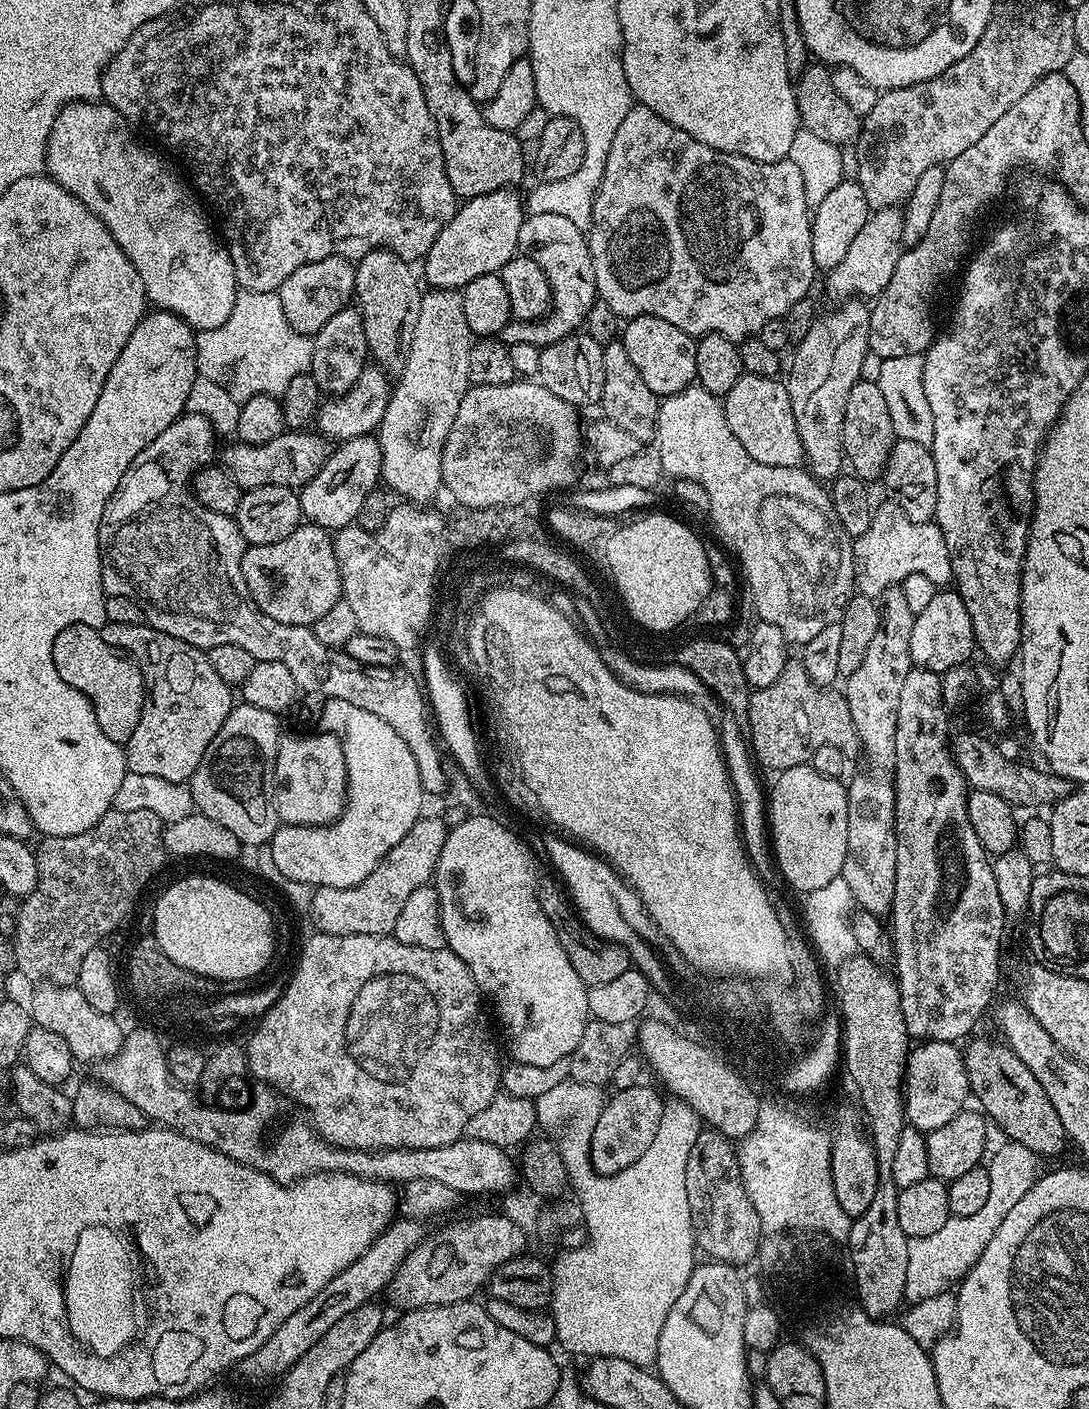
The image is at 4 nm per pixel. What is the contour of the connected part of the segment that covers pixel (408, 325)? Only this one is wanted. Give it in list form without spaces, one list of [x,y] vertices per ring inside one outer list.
[[[379,248],[355,261],[356,290],[355,303],[362,314],[366,330],[368,355],[385,373],[399,374],[404,371],[410,350],[410,338],[422,310],[422,284],[412,273],[413,265],[398,258],[398,254],[387,248]]]

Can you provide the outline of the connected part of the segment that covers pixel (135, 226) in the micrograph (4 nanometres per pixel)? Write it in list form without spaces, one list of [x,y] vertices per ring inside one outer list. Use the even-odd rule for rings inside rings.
[[[77,102],[75,104],[66,104],[58,114],[58,118],[54,122],[52,133],[48,139],[47,175],[51,176],[53,180],[57,180],[66,190],[70,190],[70,194],[74,194],[74,198],[81,200],[104,223],[106,230],[110,230],[114,242],[118,242],[118,246],[122,246],[126,258],[130,258],[130,262],[134,262],[134,266],[138,270],[138,278],[142,278],[144,295],[151,303],[152,300],[156,303],[153,305],[157,309],[173,312],[174,315],[181,316],[197,333],[214,330],[218,326],[222,326],[222,322],[226,322],[226,318],[230,318],[230,310],[234,310],[234,302],[236,301],[236,293],[238,291],[236,275],[234,274],[234,262],[230,258],[227,248],[218,239],[213,225],[212,228],[208,225],[208,220],[204,217],[205,205],[198,199],[197,193],[187,183],[184,185],[150,149],[143,148],[132,137],[131,131],[133,132],[133,129],[130,127],[128,121],[125,120],[124,115],[107,102]]]

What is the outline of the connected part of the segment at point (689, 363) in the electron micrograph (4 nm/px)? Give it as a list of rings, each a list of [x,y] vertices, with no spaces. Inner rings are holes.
[[[633,316],[623,325],[622,341],[635,369],[642,374],[642,379],[659,398],[673,396],[691,386],[696,378],[696,340],[687,336],[678,326],[670,326],[666,318],[653,316]]]

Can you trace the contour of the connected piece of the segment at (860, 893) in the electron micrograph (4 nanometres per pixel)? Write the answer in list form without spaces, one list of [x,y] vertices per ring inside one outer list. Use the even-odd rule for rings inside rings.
[[[891,584],[889,588],[884,588],[880,596],[875,597],[876,605],[880,611],[880,621],[878,622],[878,631],[874,634],[874,639],[870,641],[870,646],[866,650],[866,658],[862,658],[862,666],[858,666],[858,670],[854,670],[854,674],[850,674],[846,678],[848,684],[842,688],[843,696],[847,706],[850,708],[850,715],[853,719],[854,728],[857,731],[862,749],[862,757],[864,756],[864,769],[853,778],[847,781],[848,789],[848,825],[846,826],[846,862],[842,866],[840,875],[842,879],[850,886],[850,890],[856,898],[857,905],[865,913],[884,918],[892,911],[892,903],[894,902],[894,882],[896,881],[896,867],[898,866],[898,842],[896,841],[896,755],[894,754],[894,730],[898,726],[898,700],[902,694],[902,685],[906,682],[906,674],[910,674],[910,670],[914,666],[910,658],[910,634],[914,631],[914,622],[916,621],[916,613],[910,610],[910,605],[906,603],[906,597],[902,595],[902,590],[898,584]]]

